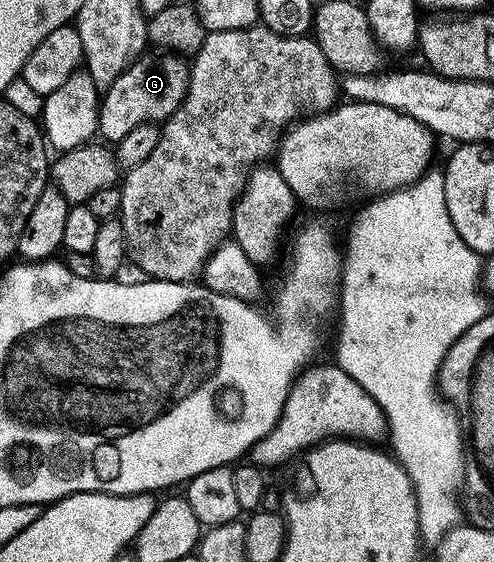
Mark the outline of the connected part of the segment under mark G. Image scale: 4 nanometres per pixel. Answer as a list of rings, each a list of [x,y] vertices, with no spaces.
[[[146,52],[132,62],[104,91],[97,107],[97,134],[106,143],[116,144],[139,124],[164,124],[185,99],[189,87],[190,63],[172,52]]]

